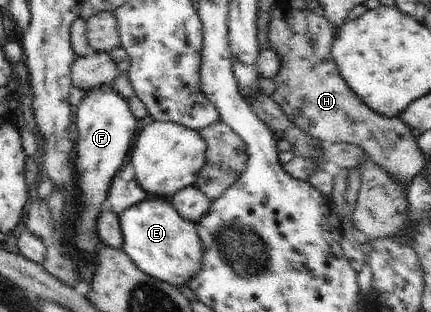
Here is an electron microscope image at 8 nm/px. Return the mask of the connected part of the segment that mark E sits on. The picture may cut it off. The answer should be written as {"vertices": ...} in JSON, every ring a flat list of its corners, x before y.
{"vertices":[[148,196,139,204,126,208,117,218,123,235,122,250,130,256,141,272,179,288,186,285,201,270,203,249,196,231,197,224,180,216,168,199]]}

